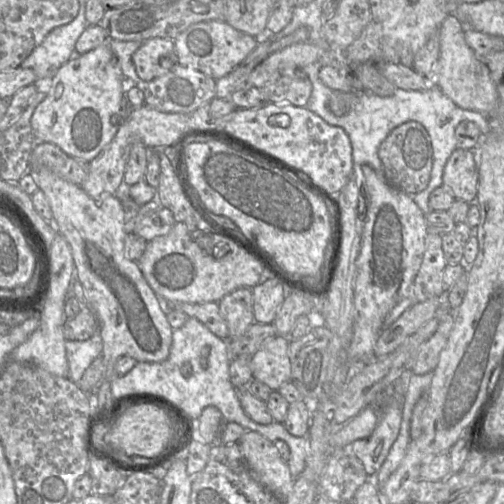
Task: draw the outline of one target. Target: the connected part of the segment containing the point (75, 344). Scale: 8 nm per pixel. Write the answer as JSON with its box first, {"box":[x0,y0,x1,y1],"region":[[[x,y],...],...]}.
{"box":[65,332,103,383],"region":[[[96,332],[88,340],[66,340],[65,348],[69,366],[68,378],[78,383],[86,369],[102,354],[103,341],[100,333]]]}

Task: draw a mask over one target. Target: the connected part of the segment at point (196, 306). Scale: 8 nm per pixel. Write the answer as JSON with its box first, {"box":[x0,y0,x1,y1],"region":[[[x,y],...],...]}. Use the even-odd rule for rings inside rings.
{"box":[172,302,229,340],"region":[[[217,302],[207,303],[172,303],[174,309],[180,309],[188,317],[194,317],[207,326],[211,332],[223,340],[229,340],[229,329],[220,313]]]}

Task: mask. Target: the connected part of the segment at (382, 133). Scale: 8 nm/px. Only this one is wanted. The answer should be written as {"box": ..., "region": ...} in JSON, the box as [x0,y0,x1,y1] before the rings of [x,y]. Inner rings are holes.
{"box":[302,50,492,215],"region":[[[325,50],[323,56],[318,61],[302,68],[312,83],[312,93],[305,107],[321,117],[328,124],[341,127],[346,131],[351,141],[352,156],[356,168],[362,165],[369,165],[377,173],[383,174],[383,164],[378,156],[378,149],[390,132],[409,121],[417,121],[427,130],[433,148],[433,166],[430,181],[423,191],[412,197],[425,215],[430,213],[432,211],[429,206],[430,194],[436,188],[443,185],[445,165],[453,151],[457,149],[457,140],[455,137],[456,127],[463,121],[472,121],[477,124],[483,136],[485,136],[492,130],[492,121],[481,112],[460,108],[437,86],[426,90],[404,90],[396,88],[394,94],[389,97],[381,97],[369,92],[359,92],[358,101],[351,111],[344,116],[338,117],[328,108],[328,100],[333,90],[324,85],[319,79],[319,71],[324,66],[332,66],[338,71],[344,71],[345,75],[350,73],[349,65],[344,56],[344,50]]]}

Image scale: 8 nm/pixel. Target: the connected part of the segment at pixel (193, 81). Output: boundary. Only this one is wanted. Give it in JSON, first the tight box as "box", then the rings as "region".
{"box":[143,64,216,114],"region":[[[176,64],[167,74],[143,83],[146,105],[164,113],[191,114],[216,97],[216,80]]]}

